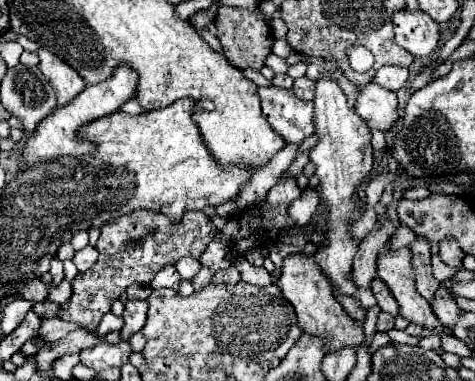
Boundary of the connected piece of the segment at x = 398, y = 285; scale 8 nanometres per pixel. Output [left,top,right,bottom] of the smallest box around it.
[377,246,451,334]

